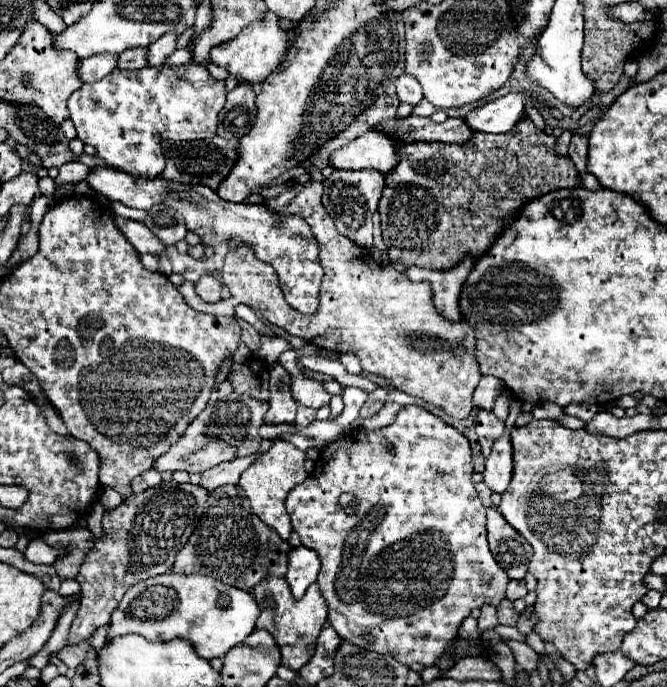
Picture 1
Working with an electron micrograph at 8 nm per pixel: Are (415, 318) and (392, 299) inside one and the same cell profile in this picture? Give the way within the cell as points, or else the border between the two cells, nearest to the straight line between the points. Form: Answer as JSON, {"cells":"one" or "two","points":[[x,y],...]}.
{"cells":"one","points":[[401,314]]}

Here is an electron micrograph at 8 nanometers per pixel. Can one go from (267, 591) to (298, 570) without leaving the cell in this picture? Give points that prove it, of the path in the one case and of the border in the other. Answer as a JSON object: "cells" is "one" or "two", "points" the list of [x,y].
{"cells":"two","points":[[285,577],[287,583],[290,585],[292,596],[296,600],[301,600],[304,597],[306,590],[312,584],[316,583]]}

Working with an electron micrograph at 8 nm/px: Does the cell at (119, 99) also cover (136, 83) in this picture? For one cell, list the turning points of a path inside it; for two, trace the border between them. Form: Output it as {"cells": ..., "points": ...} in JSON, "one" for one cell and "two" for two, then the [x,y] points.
{"cells":"one","points":[[124,87]]}

